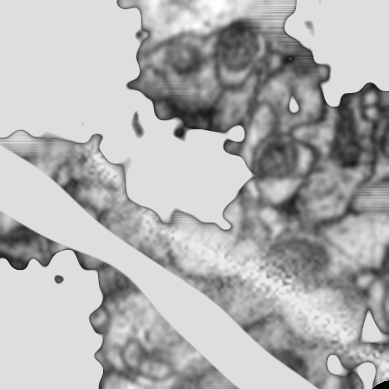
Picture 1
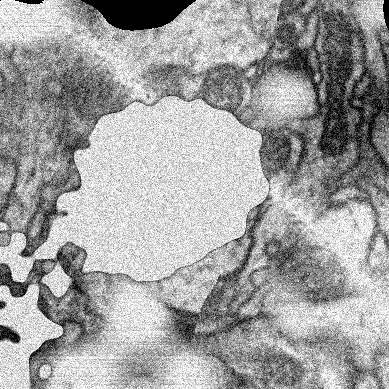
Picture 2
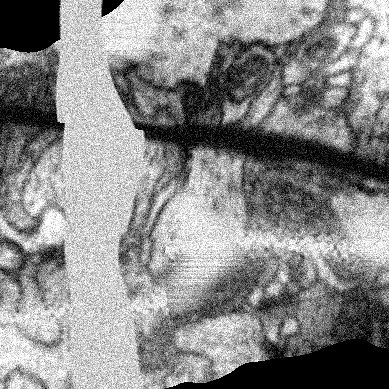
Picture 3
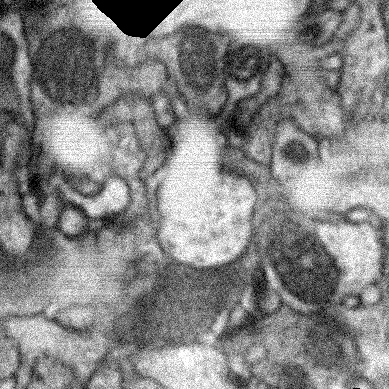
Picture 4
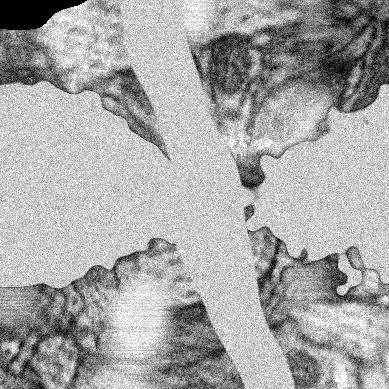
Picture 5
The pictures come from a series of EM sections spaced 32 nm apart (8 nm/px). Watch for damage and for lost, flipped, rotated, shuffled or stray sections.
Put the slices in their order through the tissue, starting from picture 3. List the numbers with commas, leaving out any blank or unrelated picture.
3, 4, 2, 5, 1

